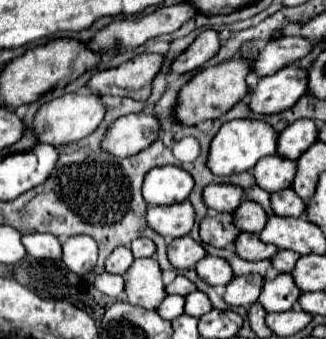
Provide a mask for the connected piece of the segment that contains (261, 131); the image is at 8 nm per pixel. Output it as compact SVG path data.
M233 119L223 123L219 133L211 141L207 165L215 175L233 175L253 169L261 157L273 155L275 149L277 149L277 131L269 123L261 119Z

